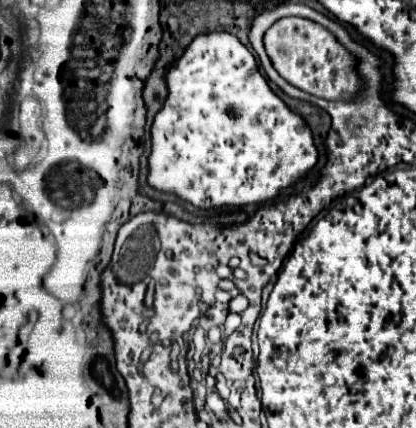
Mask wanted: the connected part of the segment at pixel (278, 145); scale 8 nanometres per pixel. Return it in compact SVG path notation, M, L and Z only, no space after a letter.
M213 32L197 36L165 78L169 96L151 126L153 146L147 180L153 188L173 192L199 208L259 204L297 184L317 164L317 148L309 126L275 96L259 72L255 56L233 34Z

